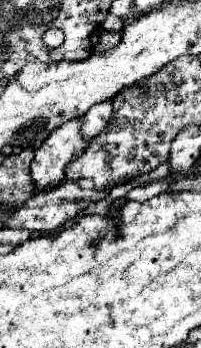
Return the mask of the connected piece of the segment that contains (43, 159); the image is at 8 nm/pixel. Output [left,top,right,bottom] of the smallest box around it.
[31,119,89,189]

